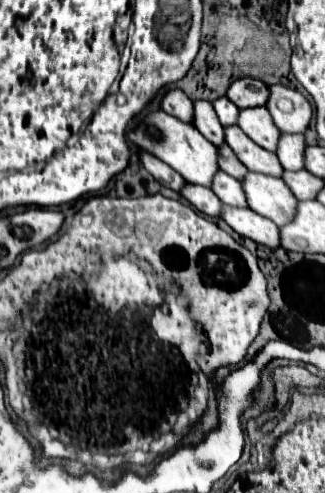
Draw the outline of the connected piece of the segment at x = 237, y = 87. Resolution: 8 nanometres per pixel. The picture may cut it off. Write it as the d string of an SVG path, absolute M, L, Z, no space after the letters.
M239 78L227 90L227 98L239 108L255 108L265 106L269 100L269 86L261 80L253 78Z

